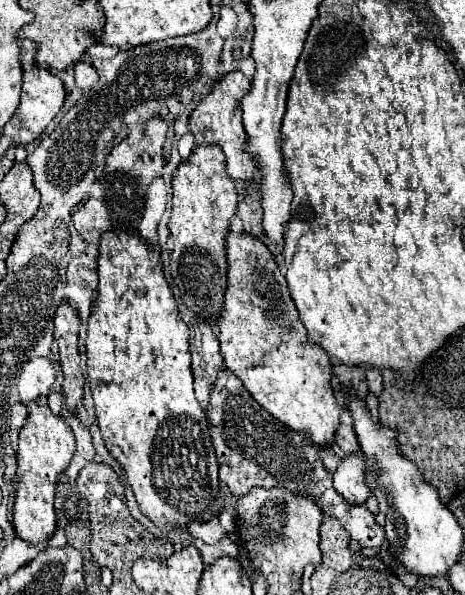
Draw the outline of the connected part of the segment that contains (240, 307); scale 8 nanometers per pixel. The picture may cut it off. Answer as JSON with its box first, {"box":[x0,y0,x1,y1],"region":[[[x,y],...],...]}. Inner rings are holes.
{"box":[216,234,342,446],"region":[[[234,234],[226,236],[226,262],[228,262],[228,286],[224,292],[224,306],[216,318],[218,324],[218,342],[220,354],[224,356],[224,364],[232,370],[242,382],[244,388],[264,406],[274,418],[280,418],[292,430],[302,430],[308,434],[308,440],[318,446],[330,446],[332,434],[340,424],[342,406],[332,388],[332,366],[328,354],[308,340],[306,328],[298,318],[298,310],[288,292],[288,284],[284,272],[278,262],[268,254],[264,242],[260,242],[252,234]]]}

